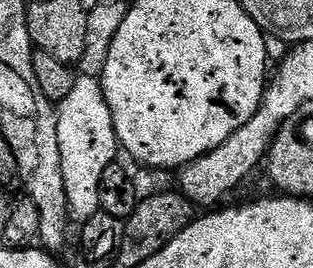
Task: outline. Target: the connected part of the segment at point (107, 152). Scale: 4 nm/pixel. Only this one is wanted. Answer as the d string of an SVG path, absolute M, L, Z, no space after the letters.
M80 75L69 98L58 101L57 142L61 142L61 174L65 178L65 194L72 221L82 222L101 211L99 183L105 166L116 163L120 155L119 140L115 136L113 114L103 97L103 85L94 76Z

